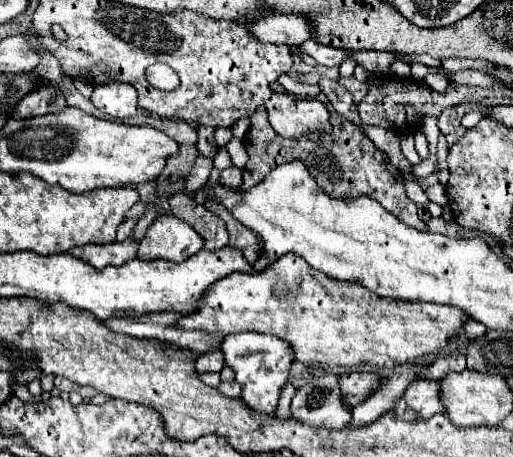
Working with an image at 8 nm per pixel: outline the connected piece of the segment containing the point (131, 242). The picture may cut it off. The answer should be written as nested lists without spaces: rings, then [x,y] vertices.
[[[131,234],[123,242],[113,242],[109,246],[75,246],[69,252],[77,258],[85,260],[93,268],[105,268],[105,266],[121,266],[127,260],[137,256],[137,238]]]

